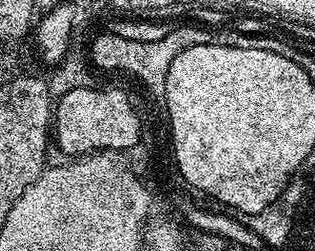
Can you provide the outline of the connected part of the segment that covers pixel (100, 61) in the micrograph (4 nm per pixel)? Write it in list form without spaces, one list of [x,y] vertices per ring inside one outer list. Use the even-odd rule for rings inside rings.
[[[201,25],[192,27],[177,27],[174,31],[169,31],[166,35],[161,35],[158,39],[149,39],[144,43],[141,39],[128,39],[125,35],[112,35],[105,31],[102,35],[97,35],[93,39],[93,44],[87,47],[87,55],[92,66],[98,71],[109,71],[115,73],[119,69],[128,69],[136,72],[139,84],[149,91],[164,92],[167,73],[171,69],[171,61],[183,53],[183,49],[191,49],[195,45],[211,45],[209,35],[201,35],[205,29]],[[201,39],[205,39],[202,43]]]

